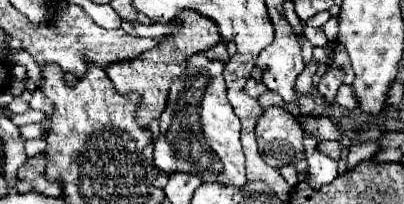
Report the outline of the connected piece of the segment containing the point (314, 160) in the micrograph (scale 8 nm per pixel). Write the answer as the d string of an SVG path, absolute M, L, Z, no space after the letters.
M308 135L304 139L308 171L310 171L310 175L308 175L310 187L322 187L322 185L326 185L338 177L338 161L322 155L318 149L318 141L320 139L316 135Z

